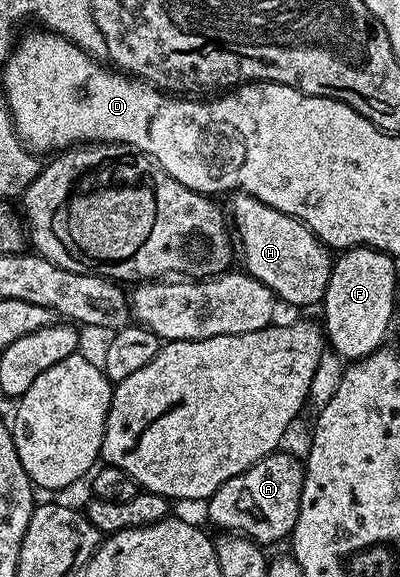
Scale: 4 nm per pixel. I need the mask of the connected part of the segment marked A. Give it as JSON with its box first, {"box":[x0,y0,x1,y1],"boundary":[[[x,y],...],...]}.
{"box":[207,453,305,545],"boundary":[[[274,453],[231,477],[207,501],[209,519],[221,533],[240,533],[258,545],[288,540],[301,512],[305,464],[293,455]]]}

